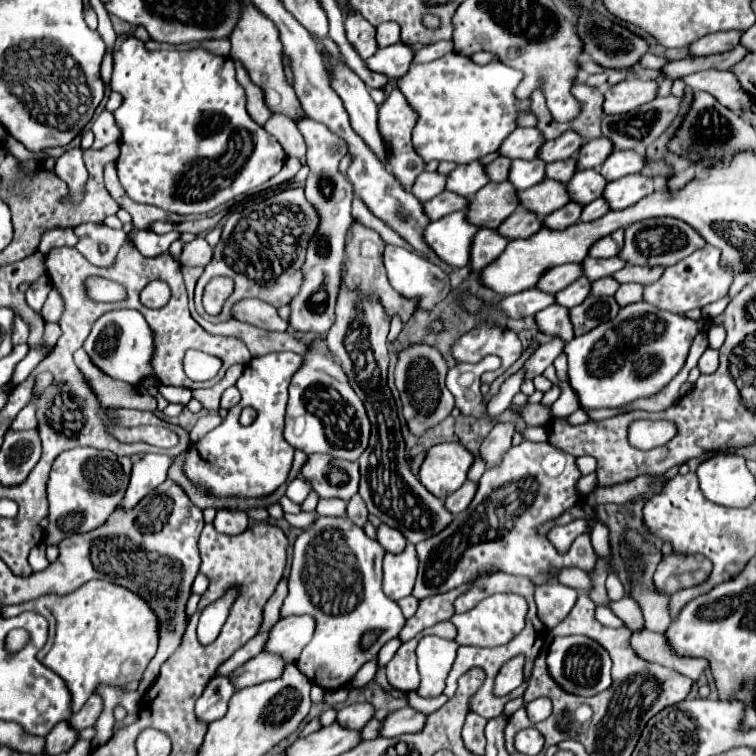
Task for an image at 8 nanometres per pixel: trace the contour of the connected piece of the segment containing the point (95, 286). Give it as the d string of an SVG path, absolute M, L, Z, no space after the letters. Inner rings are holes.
M89 276L85 280L85 290L87 290L87 296L95 302L109 302L111 296L113 296L113 302L121 302L127 298L127 292L121 284L99 276Z

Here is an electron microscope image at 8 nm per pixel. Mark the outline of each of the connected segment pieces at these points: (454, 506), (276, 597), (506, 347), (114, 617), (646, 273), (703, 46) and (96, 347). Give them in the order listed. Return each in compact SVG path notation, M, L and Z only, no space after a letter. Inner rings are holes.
M467 480L459 490L455 490L451 496L445 498L447 510L451 510L453 514L463 512L463 510L471 504L471 500L473 500L473 496L475 496L475 490L477 490L477 484L471 482L471 480Z
M281 580L279 586L277 586L277 590L275 590L275 594L263 606L263 622L261 622L259 634L269 632L275 626L275 622L279 620L279 608L281 608L285 596L287 596L287 580Z
M479 324L455 340L451 346L451 356L455 358L455 362L477 364L489 354L501 358L501 368L495 372L485 372L481 376L481 384L491 384L495 378L507 372L511 364L521 358L523 346L515 332L501 330L495 324Z
M89 580L69 594L43 594L33 600L33 610L47 618L49 622L49 638L45 646L39 650L39 662L59 674L67 688L73 694L73 712L79 710L87 698L93 694L99 682L107 684L129 684L131 680L141 680L147 664L157 652L159 644L159 618L151 610L151 606L131 590L117 586L107 580Z
M625 266L623 270L615 272L613 278L619 282L619 284L625 284L625 282L637 282L641 286L647 286L651 282L655 282L659 278L659 274L663 272L663 268L647 268L647 266Z
M715 32L707 34L699 40L695 40L689 46L691 56L711 56L711 54L723 54L733 50L739 44L741 34L739 32Z
M123 308L123 310L105 312L93 324L93 330L87 336L83 348L91 356L95 366L99 366L105 374L109 374L117 380L139 384L143 378L153 376L153 370L151 370L153 336L151 336L151 330L139 310Z

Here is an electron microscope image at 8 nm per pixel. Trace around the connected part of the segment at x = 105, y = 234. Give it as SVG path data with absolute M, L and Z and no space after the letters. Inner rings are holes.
M83 224L75 228L79 238L77 250L95 266L111 266L119 248L127 242L123 230L113 230L105 224Z

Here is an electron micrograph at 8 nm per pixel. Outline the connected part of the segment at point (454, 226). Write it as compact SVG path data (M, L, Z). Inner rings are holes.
M453 212L429 222L423 240L451 268L461 268L469 264L469 248L475 232L477 226L467 226L467 222L463 222L463 212Z

